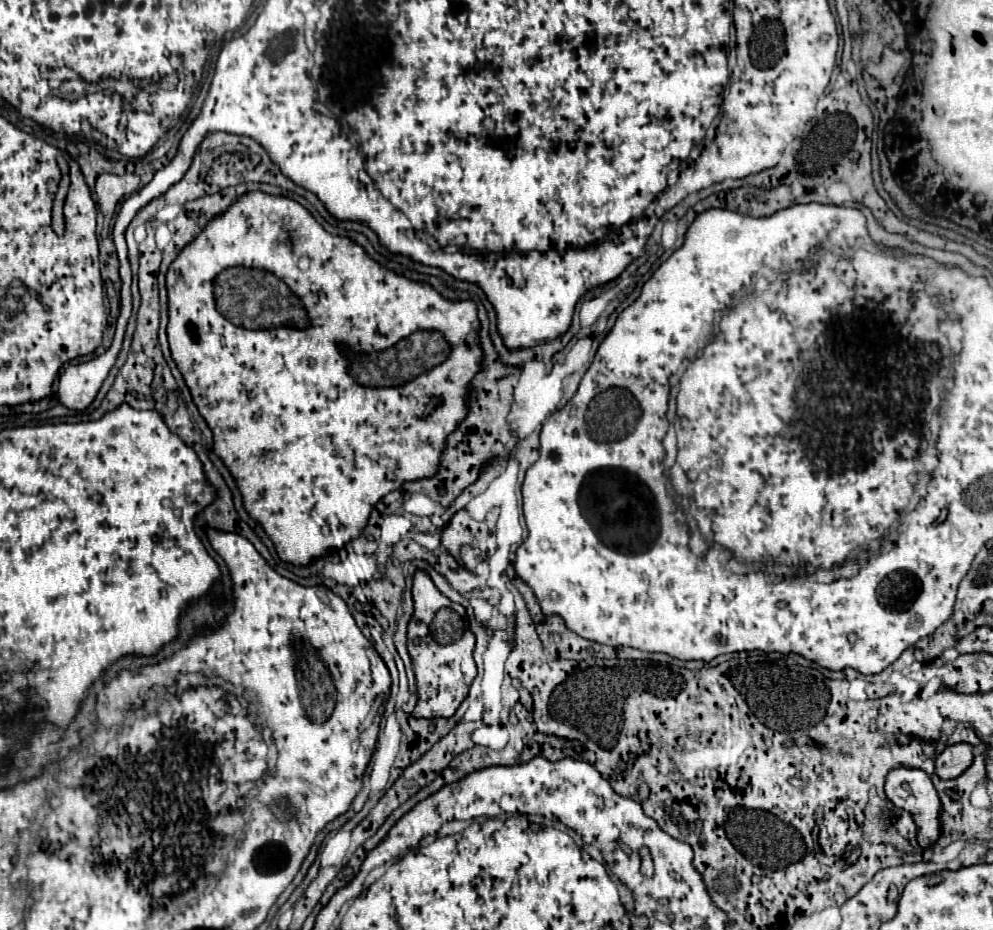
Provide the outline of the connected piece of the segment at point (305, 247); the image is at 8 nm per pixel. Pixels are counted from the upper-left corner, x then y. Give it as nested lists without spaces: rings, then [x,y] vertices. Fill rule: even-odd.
[[[253,190],[253,192],[247,192],[247,196],[241,196],[239,200],[235,200],[235,204],[231,204],[231,208],[227,208],[227,212],[223,212],[223,216],[215,216],[215,220],[209,220],[207,226],[201,230],[201,234],[193,242],[189,242],[179,252],[179,256],[171,262],[169,272],[167,272],[167,294],[169,294],[167,338],[169,338],[171,356],[173,356],[179,372],[185,378],[185,384],[193,396],[195,406],[199,408],[201,416],[207,420],[209,428],[213,430],[213,450],[223,458],[225,466],[237,480],[237,486],[243,494],[243,504],[245,504],[245,510],[249,512],[249,516],[263,526],[267,536],[273,540],[279,558],[283,562],[295,564],[295,566],[309,566],[313,560],[325,556],[329,550],[339,550],[347,542],[359,538],[369,522],[371,510],[385,494],[399,490],[405,482],[415,482],[415,480],[435,476],[435,472],[439,470],[439,456],[443,456],[443,448],[447,448],[447,436],[451,432],[455,432],[455,428],[463,422],[463,416],[467,416],[467,394],[471,392],[473,378],[483,368],[483,350],[481,350],[477,334],[473,334],[473,330],[481,328],[479,318],[477,318],[477,306],[473,300],[457,300],[457,302],[447,300],[431,284],[409,280],[393,270],[383,268],[379,262],[369,258],[369,254],[357,242],[353,242],[347,236],[329,234],[313,218],[313,214],[309,210],[305,210],[299,202],[285,198],[285,196],[273,196],[273,194]],[[283,226],[289,230],[291,244],[279,242],[279,230]],[[233,266],[260,268],[279,276],[299,296],[307,311],[307,316],[311,316],[311,324],[301,330],[299,328],[275,328],[275,332],[247,332],[245,328],[227,324],[227,319],[216,308],[213,282],[219,272]],[[415,330],[439,330],[453,344],[453,352],[439,368],[433,368],[433,370],[417,376],[415,380],[409,380],[407,384],[393,386],[393,388],[365,388],[355,382],[355,376],[351,376],[351,372],[349,372],[351,360],[347,360],[347,356],[343,356],[341,344],[351,344],[351,348],[363,348],[363,352],[379,352],[389,346],[395,346],[401,338],[405,338],[407,334],[411,334]]]

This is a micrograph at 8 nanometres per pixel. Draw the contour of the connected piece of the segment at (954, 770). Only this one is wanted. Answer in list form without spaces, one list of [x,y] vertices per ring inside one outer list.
[[[953,744],[947,746],[937,758],[935,758],[935,774],[941,780],[951,780],[961,776],[973,762],[973,752],[969,744]]]

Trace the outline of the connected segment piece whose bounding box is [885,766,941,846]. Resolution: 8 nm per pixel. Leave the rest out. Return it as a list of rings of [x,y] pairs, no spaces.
[[[899,766],[899,768],[893,768],[889,774],[887,774],[887,780],[885,780],[885,794],[887,794],[887,800],[891,800],[895,804],[895,808],[901,808],[901,810],[907,810],[913,814],[917,826],[919,826],[919,844],[921,846],[929,846],[933,844],[937,838],[939,838],[939,808],[941,808],[941,802],[939,802],[939,796],[929,780],[929,776],[919,770],[919,768],[909,768],[909,766]]]

